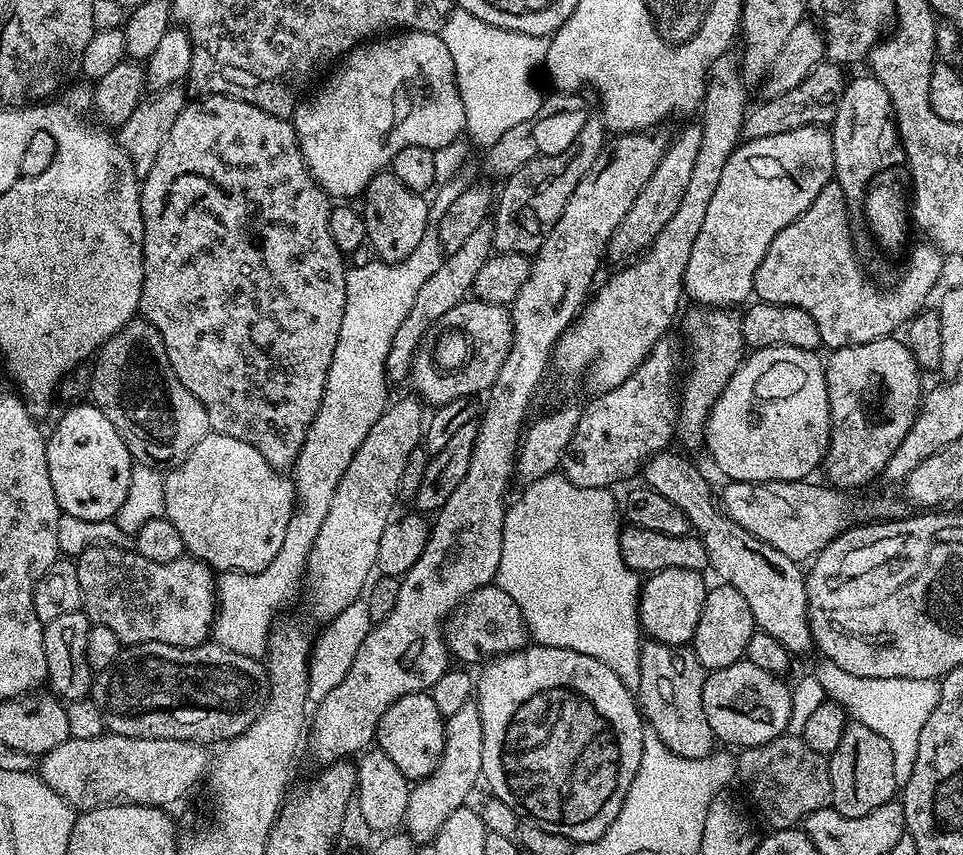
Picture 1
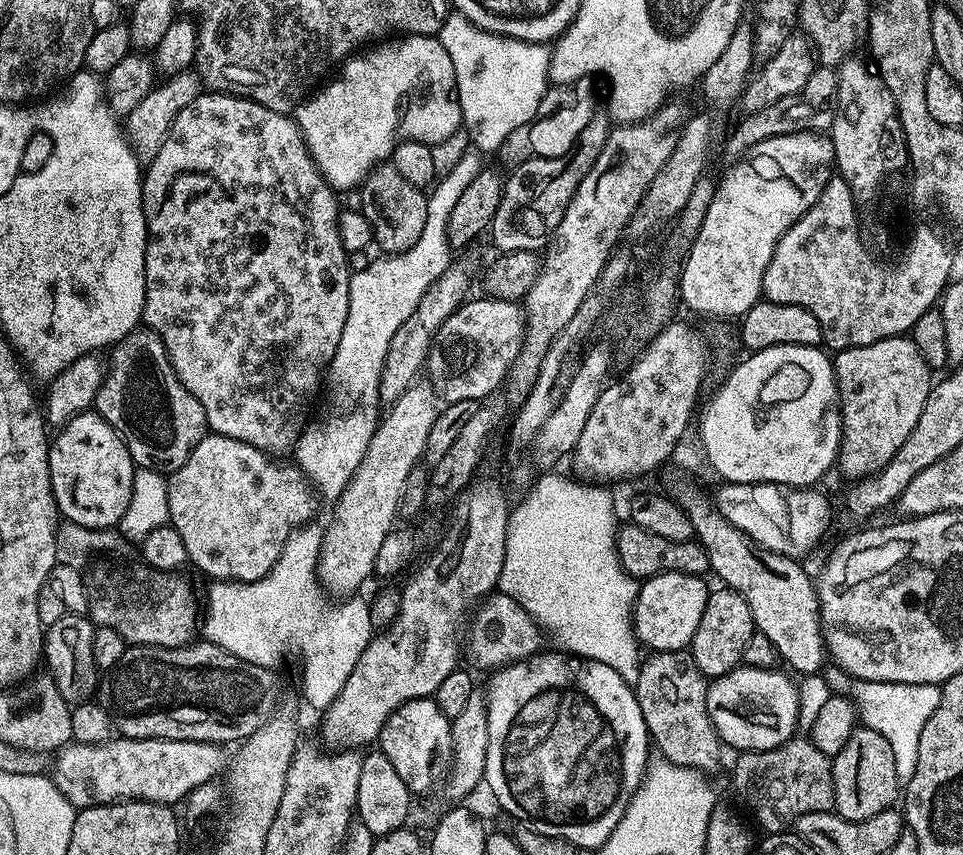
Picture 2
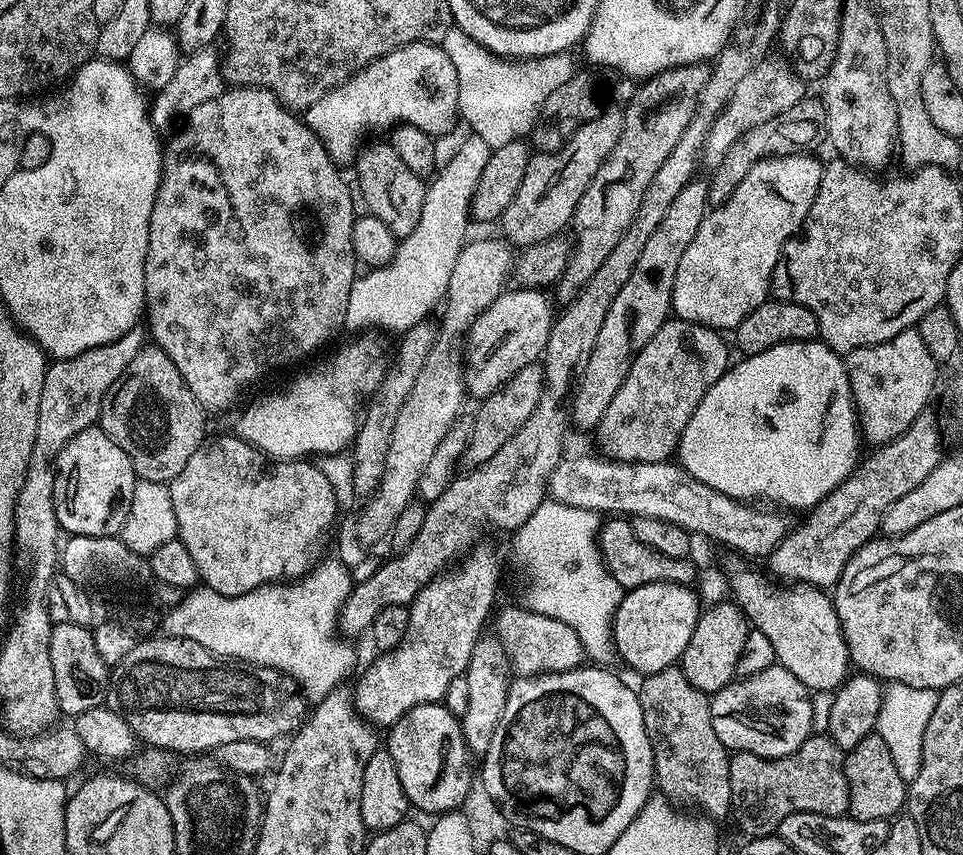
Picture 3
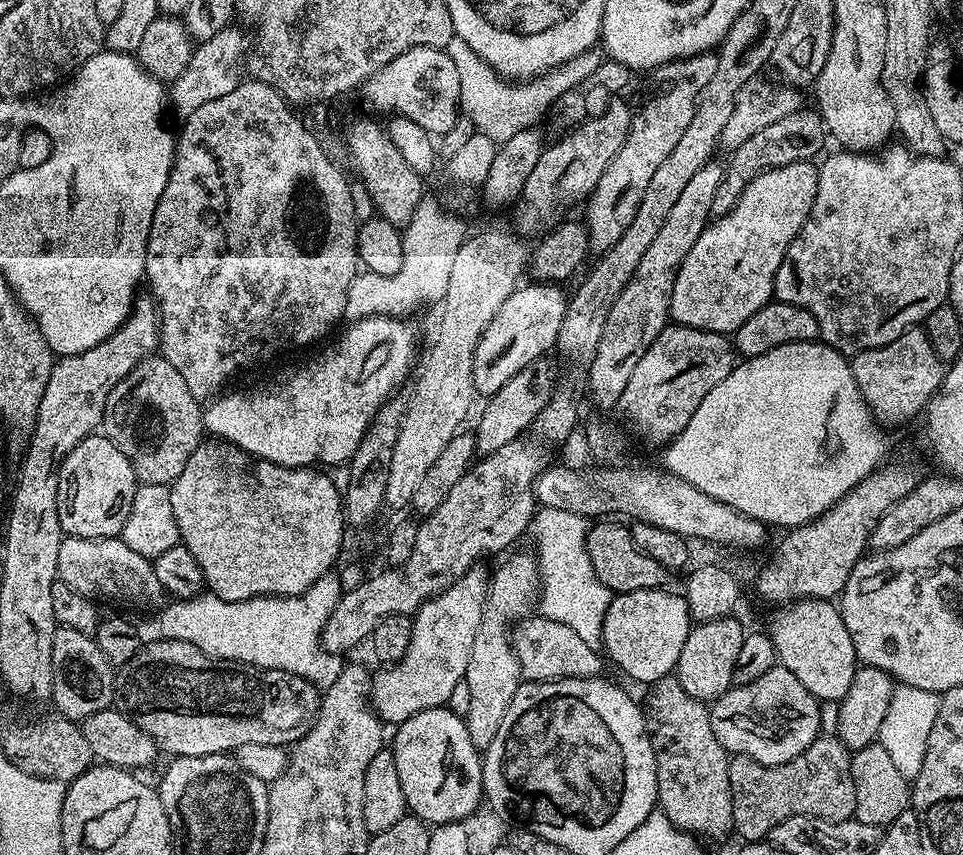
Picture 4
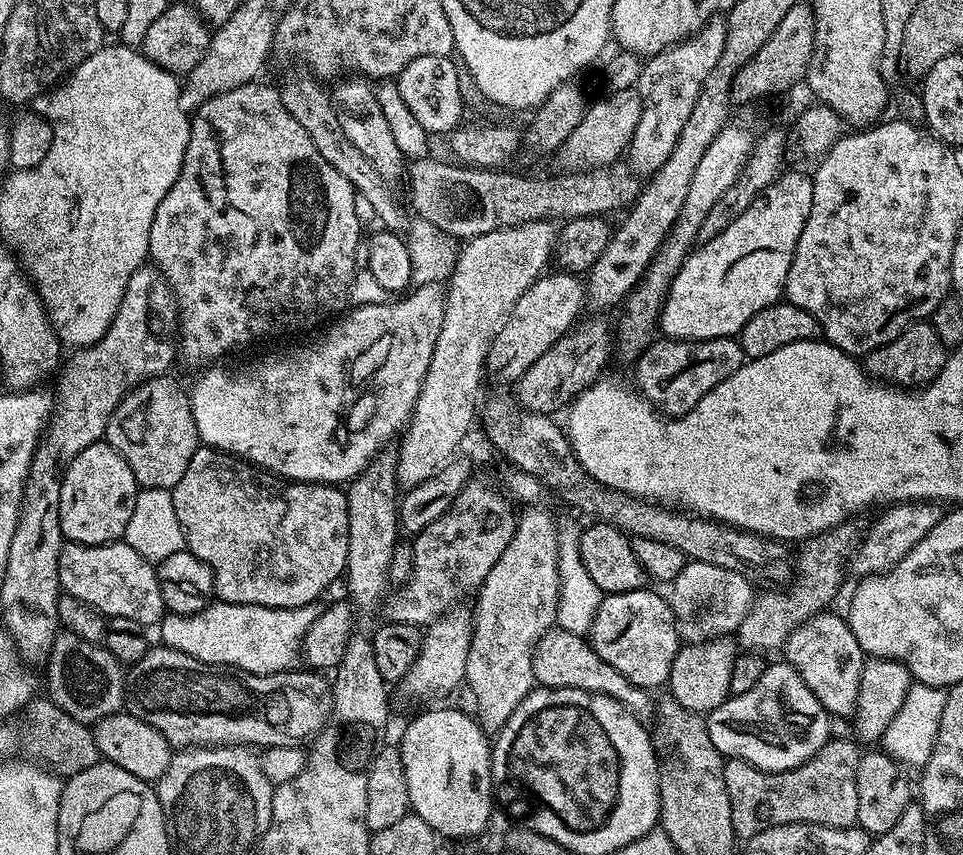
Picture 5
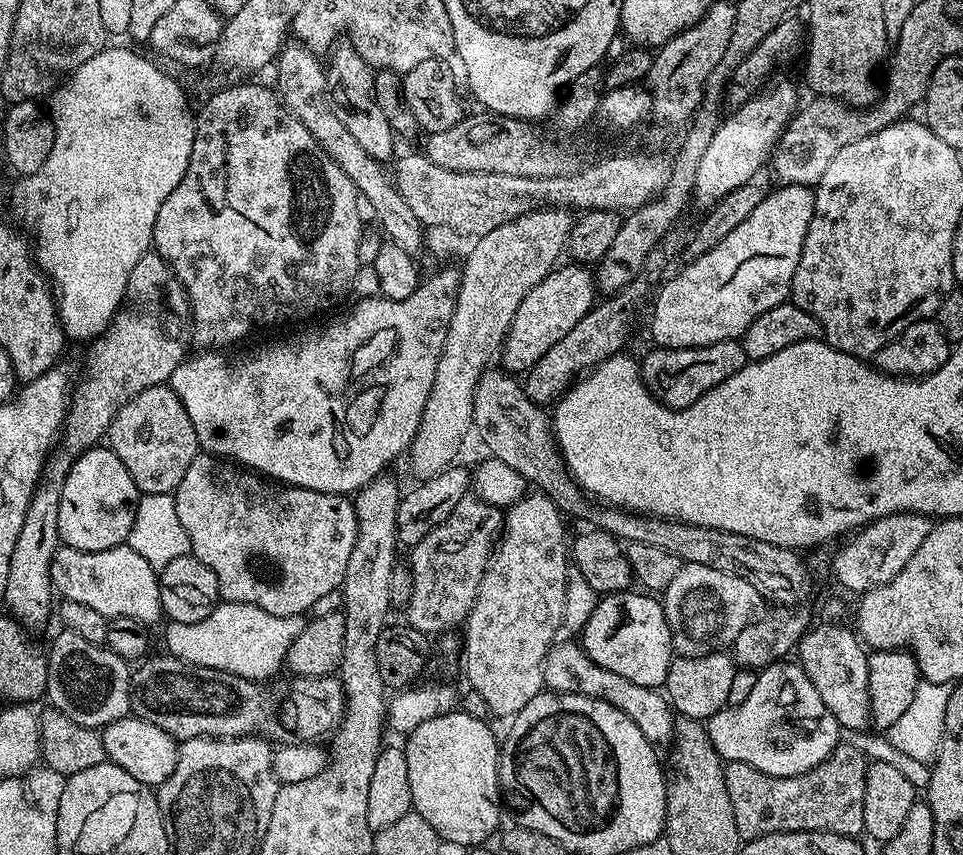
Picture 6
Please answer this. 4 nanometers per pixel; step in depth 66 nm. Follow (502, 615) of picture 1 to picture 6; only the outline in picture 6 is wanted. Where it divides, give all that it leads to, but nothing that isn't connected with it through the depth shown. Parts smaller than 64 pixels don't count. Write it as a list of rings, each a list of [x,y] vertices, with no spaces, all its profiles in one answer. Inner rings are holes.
[[[557,639],[548,649],[544,659],[544,686],[554,692],[577,692],[583,696],[593,696],[610,702],[622,714],[629,716],[642,730],[642,734],[654,746],[667,745],[674,736],[674,712],[667,699],[657,689],[638,686],[614,670],[606,670],[586,654],[583,643],[572,640]],[[660,695],[660,696],[659,696]],[[668,740],[668,741],[667,741]]]

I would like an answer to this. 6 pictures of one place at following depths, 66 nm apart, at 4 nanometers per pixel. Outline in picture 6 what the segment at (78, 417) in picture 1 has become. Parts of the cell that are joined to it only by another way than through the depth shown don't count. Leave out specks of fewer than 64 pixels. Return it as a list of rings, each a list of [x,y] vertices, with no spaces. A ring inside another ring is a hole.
[[[108,446],[88,448],[70,466],[62,486],[62,498],[58,502],[58,530],[61,541],[67,547],[77,548],[83,552],[97,552],[119,548],[125,543],[134,526],[136,504],[142,493],[136,489],[134,478],[130,478],[130,470],[118,458],[118,454]]]

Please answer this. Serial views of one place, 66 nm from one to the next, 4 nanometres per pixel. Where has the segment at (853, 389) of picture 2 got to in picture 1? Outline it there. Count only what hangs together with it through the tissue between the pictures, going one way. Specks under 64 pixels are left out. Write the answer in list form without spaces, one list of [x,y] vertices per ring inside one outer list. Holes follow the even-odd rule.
[[[884,336],[874,342],[862,342],[858,346],[837,348],[826,360],[824,377],[828,387],[828,411],[832,418],[832,437],[828,440],[828,454],[824,457],[823,471],[828,471],[827,483],[840,490],[860,488],[883,473],[888,460],[898,450],[902,438],[912,429],[922,403],[920,376],[922,370],[903,339]],[[880,395],[880,417],[872,424],[872,403]]]

